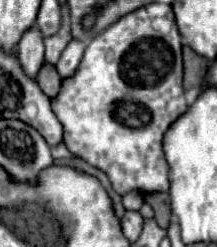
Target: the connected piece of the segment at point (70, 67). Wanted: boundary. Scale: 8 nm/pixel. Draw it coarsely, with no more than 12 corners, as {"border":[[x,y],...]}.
{"border":[[75,38],[63,50],[57,72],[63,80],[75,74],[85,44]]}

